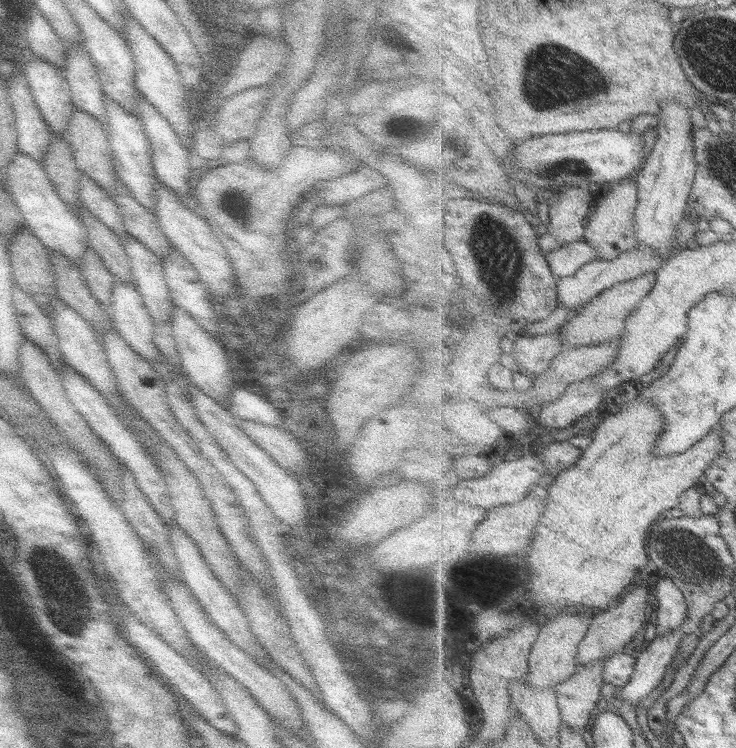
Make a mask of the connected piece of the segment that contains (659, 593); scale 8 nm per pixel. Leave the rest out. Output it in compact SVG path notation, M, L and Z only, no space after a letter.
M660 576L656 582L655 596L660 606L657 611L658 636L678 631L684 621L690 619L687 598L684 591L670 578Z

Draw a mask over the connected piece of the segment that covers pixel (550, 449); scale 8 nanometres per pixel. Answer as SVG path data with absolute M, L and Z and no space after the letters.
M555 441L547 446L536 445L530 442L533 453L549 466L549 475L543 478L541 485L548 490L555 483L556 477L572 468L582 457L583 449L574 446L570 441Z

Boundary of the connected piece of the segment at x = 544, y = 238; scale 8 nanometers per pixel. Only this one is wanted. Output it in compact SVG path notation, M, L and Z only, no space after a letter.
M594 184L552 189L554 203L550 207L551 229L541 229L538 238L544 254L585 238L587 221L594 211L592 204L599 200L597 189Z

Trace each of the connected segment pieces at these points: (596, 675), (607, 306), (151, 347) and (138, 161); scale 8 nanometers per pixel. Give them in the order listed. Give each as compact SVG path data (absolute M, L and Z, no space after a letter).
M607 659L591 662L581 667L574 677L568 678L566 682L557 686L559 702L561 704L562 714L565 718L566 726L570 725L575 731L584 732L586 726L590 726L592 718L596 718L594 710L598 708L600 700L602 700L602 688L607 684L604 678L604 670L606 668Z
M649 273L627 280L627 282L621 282L582 306L579 311L571 315L569 323L564 323L562 333L564 344L577 347L599 345L624 334L628 317L632 316L640 308L645 297L653 292L657 285L657 278L657 273Z
M114 284L112 320L131 350L158 370L158 347L154 344L152 318L136 290L136 284Z
M106 100L106 110L108 110L108 118L110 118L108 132L110 132L110 146L114 152L114 168L132 197L146 209L157 212L156 200L158 200L158 196L156 196L155 185L158 182L153 169L153 152L144 130L144 124L140 122L141 119L138 116L134 118L132 114L129 112L126 114L120 108L121 106L114 104L112 100Z

